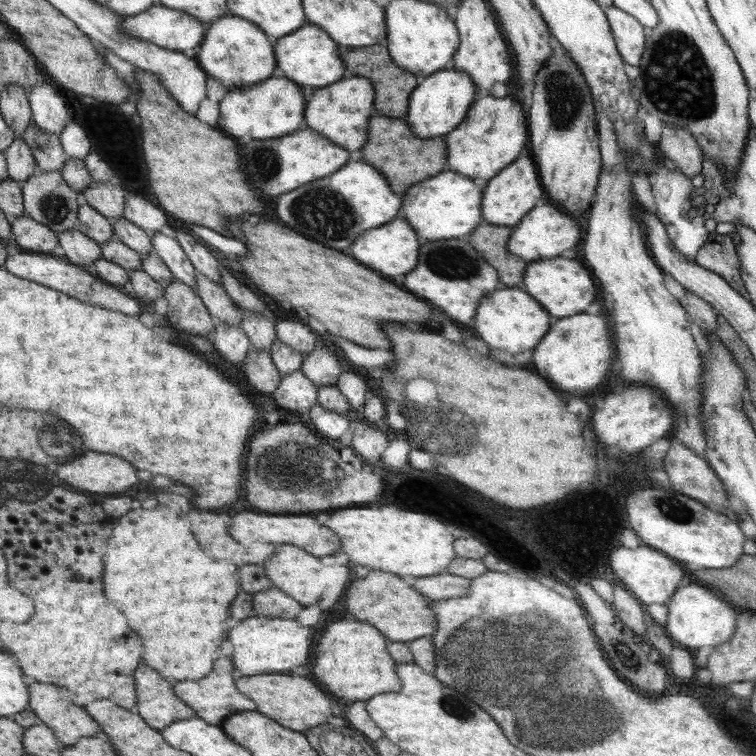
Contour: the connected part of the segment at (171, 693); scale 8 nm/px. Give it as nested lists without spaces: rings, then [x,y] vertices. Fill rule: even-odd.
[[[142,663],[132,675],[136,677],[138,713],[150,728],[163,731],[169,724],[196,716],[194,709],[174,691],[174,682],[166,680],[149,664]]]

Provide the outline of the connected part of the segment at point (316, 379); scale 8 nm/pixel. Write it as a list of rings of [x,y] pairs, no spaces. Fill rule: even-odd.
[[[319,342],[314,350],[304,356],[301,371],[308,380],[320,387],[336,384],[338,376],[342,374],[342,366],[336,352]]]

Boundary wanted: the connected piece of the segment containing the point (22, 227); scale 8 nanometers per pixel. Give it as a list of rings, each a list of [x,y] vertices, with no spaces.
[[[22,216],[11,218],[11,232],[16,236],[15,241],[28,253],[44,253],[54,256],[64,256],[65,249],[61,247],[57,232],[48,225],[36,221],[33,217]]]

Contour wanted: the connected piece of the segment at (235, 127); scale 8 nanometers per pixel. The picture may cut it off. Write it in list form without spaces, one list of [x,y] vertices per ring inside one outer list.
[[[278,74],[262,83],[226,93],[219,102],[220,118],[216,126],[234,138],[278,138],[300,129],[300,124],[306,120],[306,104],[302,86]]]

